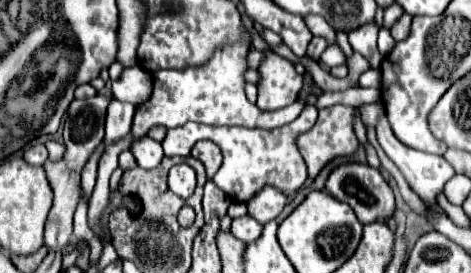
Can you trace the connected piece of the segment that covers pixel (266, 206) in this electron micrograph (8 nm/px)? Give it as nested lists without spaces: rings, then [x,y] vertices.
[[[264,186],[256,196],[252,196],[246,202],[246,206],[248,206],[248,214],[254,220],[266,224],[266,222],[274,220],[284,210],[284,206],[286,206],[286,194],[280,192],[274,186]]]

